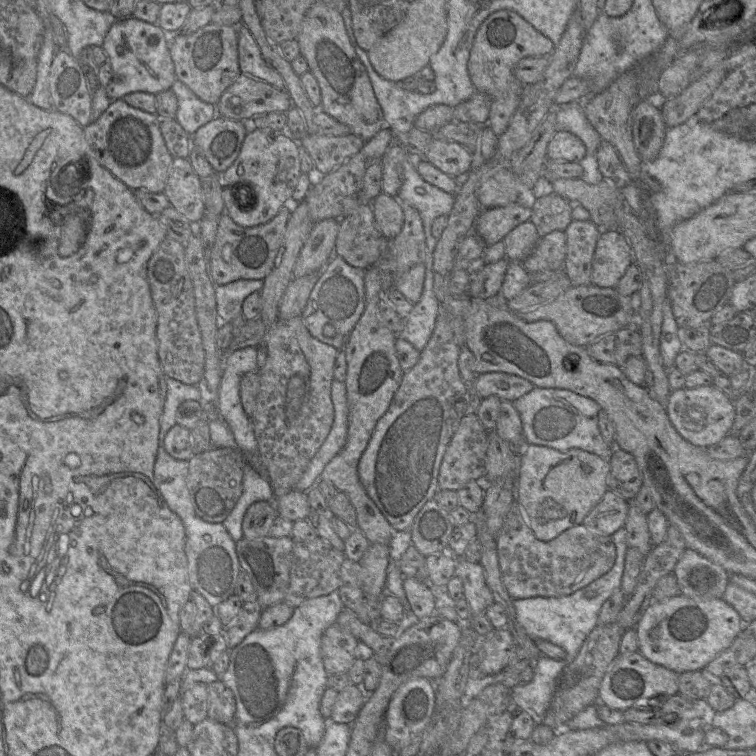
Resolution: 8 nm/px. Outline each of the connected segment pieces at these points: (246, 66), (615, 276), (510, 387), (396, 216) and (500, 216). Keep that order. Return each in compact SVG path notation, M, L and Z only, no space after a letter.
M236 25L238 33L238 59L242 74L265 81L280 90L287 90L281 75L262 55L246 25Z
M602 230L592 261L592 283L601 288L615 288L633 262L627 238L618 230Z
M488 372L476 376L472 389L482 399L497 396L514 402L530 392L535 386L528 380L503 372Z
M382 192L372 201L372 209L377 226L386 239L392 239L401 232L403 205L396 197Z
M520 202L484 209L477 217L473 232L478 234L488 247L502 241L521 223L529 221L531 215L532 209Z

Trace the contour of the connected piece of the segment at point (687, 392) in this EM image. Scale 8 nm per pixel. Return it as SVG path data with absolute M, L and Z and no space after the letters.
M714 385L684 387L672 391L665 406L677 432L691 444L706 449L731 433L735 418L734 400Z

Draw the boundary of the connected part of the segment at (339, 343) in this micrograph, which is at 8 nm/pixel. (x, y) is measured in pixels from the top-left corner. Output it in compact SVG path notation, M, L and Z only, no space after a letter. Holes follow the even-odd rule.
M333 255L325 268L319 273L307 305L302 312L302 318L310 334L322 343L344 350L344 336L350 335L365 309L365 270L349 265L342 257ZM326 325L336 329L334 337L326 337L323 330Z

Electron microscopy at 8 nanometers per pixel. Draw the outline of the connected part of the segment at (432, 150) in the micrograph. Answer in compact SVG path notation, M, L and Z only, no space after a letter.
M436 137L426 149L425 159L443 173L461 180L474 167L474 155L466 147Z

